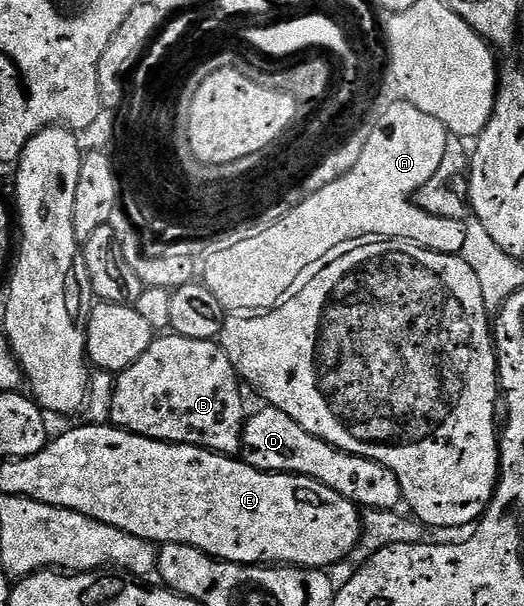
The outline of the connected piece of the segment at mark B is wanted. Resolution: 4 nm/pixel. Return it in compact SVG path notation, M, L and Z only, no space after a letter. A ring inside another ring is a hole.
M165 332L160 336L154 337L151 348L147 348L147 352L143 352L143 356L139 356L139 360L135 360L135 364L131 364L131 368L122 370L116 375L113 383L113 403L109 409L109 417L112 425L118 426L119 429L126 430L132 434L143 436L144 438L159 440L160 442L174 442L176 446L198 446L204 450L214 450L217 454L237 456L240 455L243 450L245 425L247 423L245 394L241 389L243 389L241 375L237 373L236 368L231 364L231 360L227 356L227 352L221 346L220 341L191 340L187 336L179 336L172 332Z

